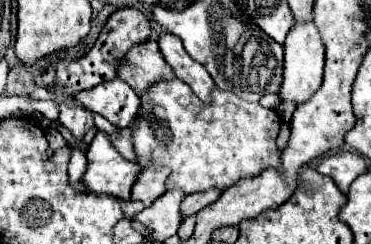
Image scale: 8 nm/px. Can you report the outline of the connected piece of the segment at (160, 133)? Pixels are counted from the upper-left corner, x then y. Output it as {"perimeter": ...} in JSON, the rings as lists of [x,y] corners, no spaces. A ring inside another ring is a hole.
{"perimeter":[[[178,78],[154,84],[142,96],[142,102],[144,108],[152,110],[152,116],[148,114],[138,122],[134,150],[144,168],[170,168],[168,190],[180,190],[184,194],[206,192],[210,188],[226,190],[240,178],[258,176],[266,168],[280,170],[276,136],[282,120],[274,110],[262,108],[258,102],[244,102],[232,92],[216,88],[212,92],[212,104],[204,104]]]}

